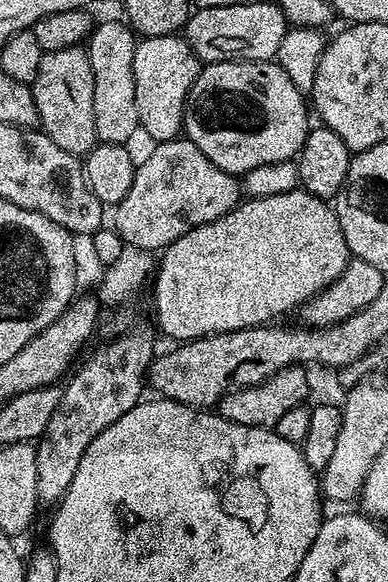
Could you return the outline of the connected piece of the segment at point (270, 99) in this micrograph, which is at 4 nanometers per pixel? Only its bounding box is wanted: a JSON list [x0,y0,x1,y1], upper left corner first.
[182,61,311,177]

